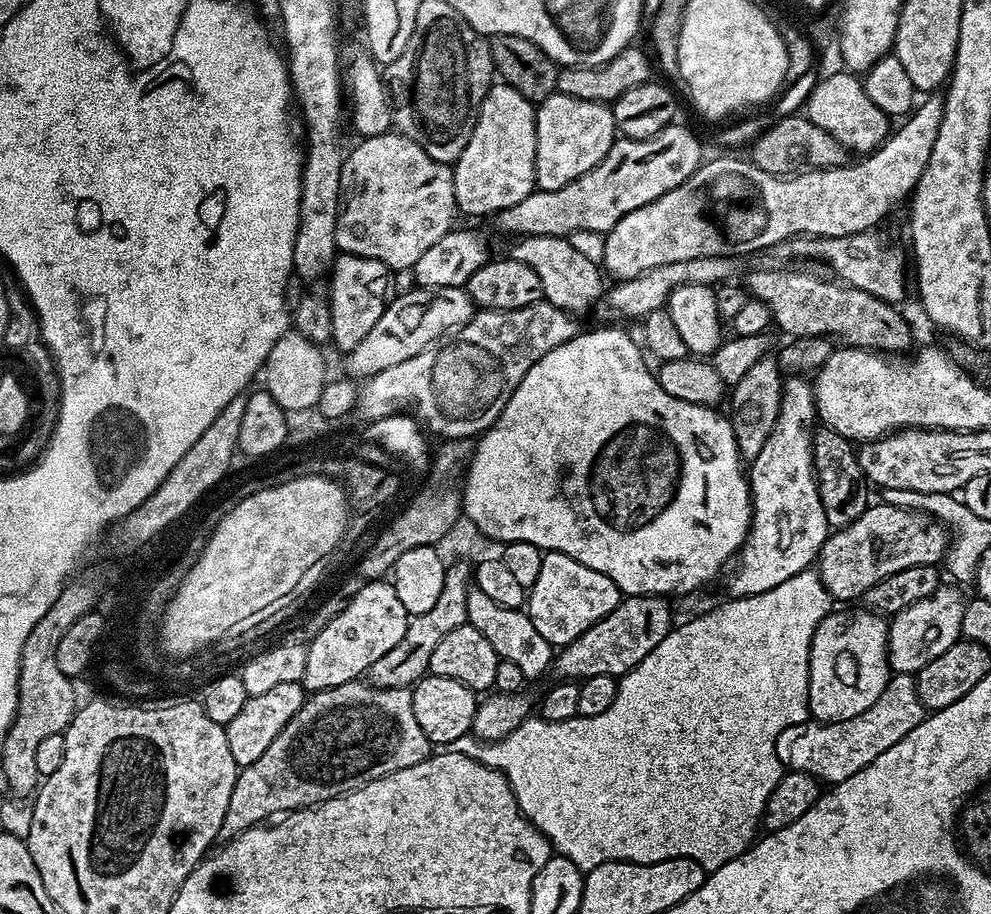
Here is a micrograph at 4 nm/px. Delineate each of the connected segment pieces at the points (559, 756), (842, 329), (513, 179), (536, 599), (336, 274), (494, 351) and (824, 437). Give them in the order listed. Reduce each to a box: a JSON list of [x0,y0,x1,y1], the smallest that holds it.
[[451,570,834,870],[746,266,912,354],[452,83,536,217],[526,552,621,646],[326,252,394,353],[358,299,578,440],[812,427,870,530]]

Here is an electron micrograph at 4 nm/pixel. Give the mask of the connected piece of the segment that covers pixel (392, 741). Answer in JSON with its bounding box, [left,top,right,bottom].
[219,679,430,842]

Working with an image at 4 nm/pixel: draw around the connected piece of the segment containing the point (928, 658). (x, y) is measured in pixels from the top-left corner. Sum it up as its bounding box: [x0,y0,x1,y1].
[888,586,966,673]

